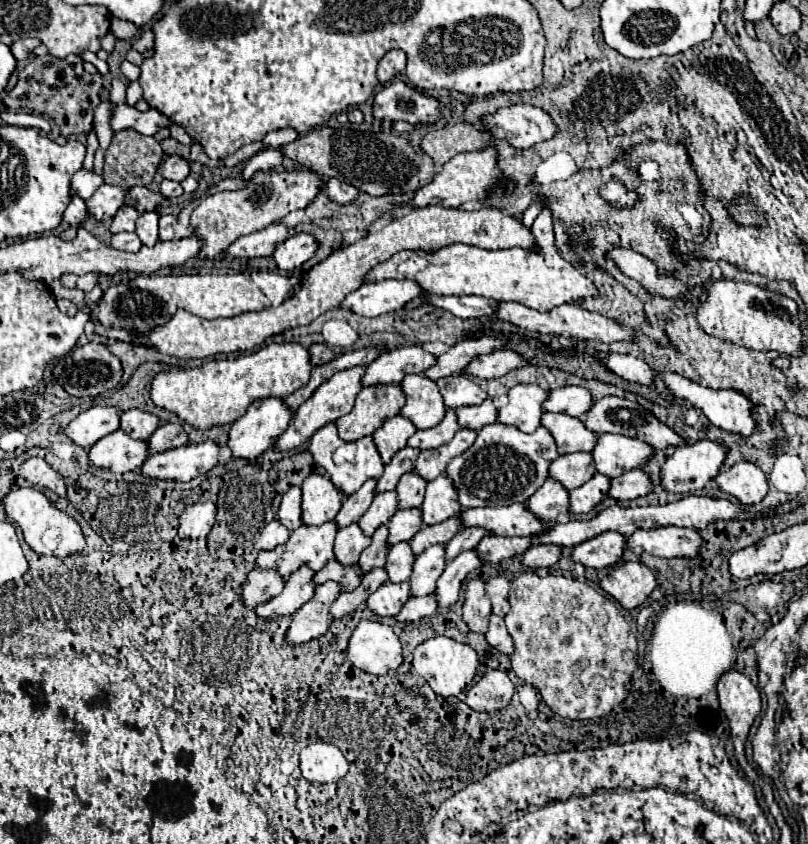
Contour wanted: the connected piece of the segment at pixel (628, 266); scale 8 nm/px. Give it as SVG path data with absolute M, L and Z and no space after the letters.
M621 247L613 249L611 257L627 277L637 279L651 295L683 297L685 285L679 279L661 275L657 271L657 267L653 265L653 261L649 261L647 257L635 253L635 251L629 251L629 249L621 249Z

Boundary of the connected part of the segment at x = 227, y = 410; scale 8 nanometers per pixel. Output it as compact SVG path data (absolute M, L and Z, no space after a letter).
M269 343L253 353L235 359L211 359L193 369L161 371L151 381L155 407L175 413L195 429L207 431L215 425L237 421L255 399L285 397L309 381L309 353L299 343Z

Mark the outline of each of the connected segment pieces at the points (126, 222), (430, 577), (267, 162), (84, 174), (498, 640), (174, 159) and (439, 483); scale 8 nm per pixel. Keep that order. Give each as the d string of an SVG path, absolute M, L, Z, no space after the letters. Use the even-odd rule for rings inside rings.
M129 205L121 207L117 211L117 215L113 217L113 225L111 225L111 233L121 233L121 231L135 231L135 221L141 213Z
M433 545L425 549L413 563L413 573L409 577L409 587L413 597L431 595L435 591L435 583L445 569L445 545Z
M263 149L259 153L255 153L243 169L243 179L251 179L257 171L271 171L275 167L279 167L283 163L283 153L281 149Z
M83 167L79 171L75 171L71 177L71 187L73 187L75 195L79 195L81 199L89 199L89 195L93 195L93 191L103 183L101 175L97 175L95 171L87 171Z
M491 615L489 631L485 633L485 637L487 637L487 643L491 647L495 647L499 653L503 653L503 655L511 655L513 653L513 641L511 641L511 635L507 633L507 629L505 629L503 617Z
M179 155L165 157L159 169L163 179L169 179L169 181L183 181L189 175L189 163Z
M439 475L427 483L425 501L421 505L421 521L425 525L441 523L449 517L455 517L459 511L461 507L457 503L457 491L453 483L449 483L447 475Z

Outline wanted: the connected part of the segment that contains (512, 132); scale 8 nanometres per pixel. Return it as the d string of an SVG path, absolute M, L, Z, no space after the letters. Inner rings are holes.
M515 103L481 117L483 131L517 149L529 149L555 135L553 119L533 105Z

